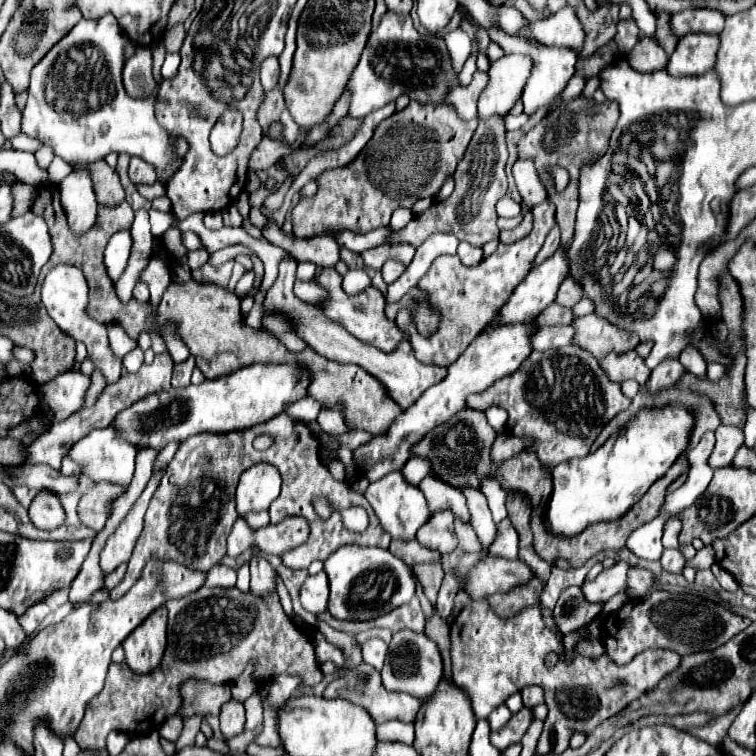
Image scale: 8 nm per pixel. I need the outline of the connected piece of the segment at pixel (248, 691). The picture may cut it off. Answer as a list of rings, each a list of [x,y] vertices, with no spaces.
[[[244,671],[234,683],[232,683],[232,699],[246,701],[256,691],[256,685],[252,681],[252,671]]]

